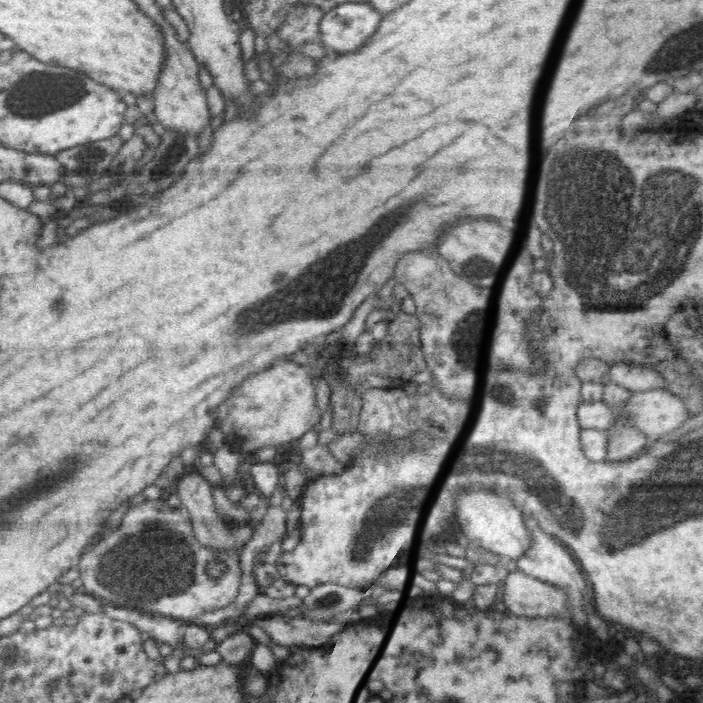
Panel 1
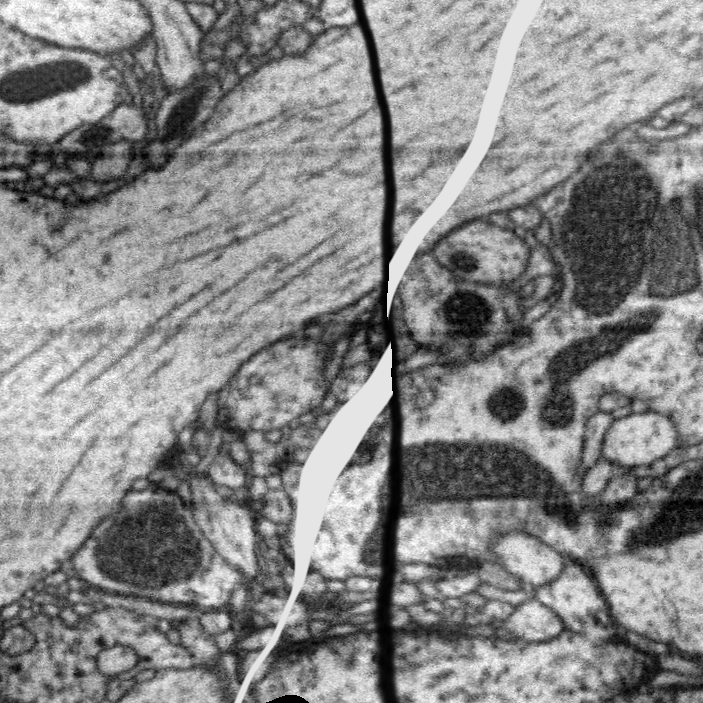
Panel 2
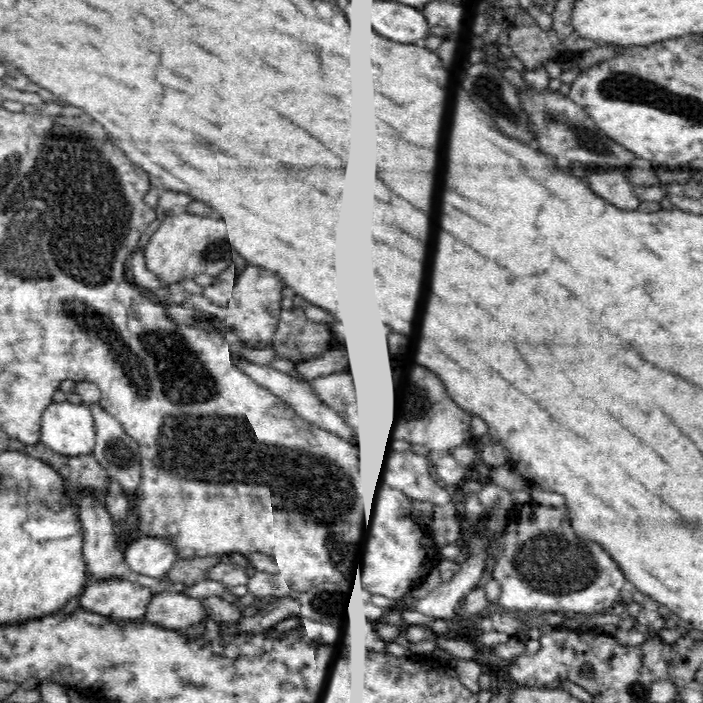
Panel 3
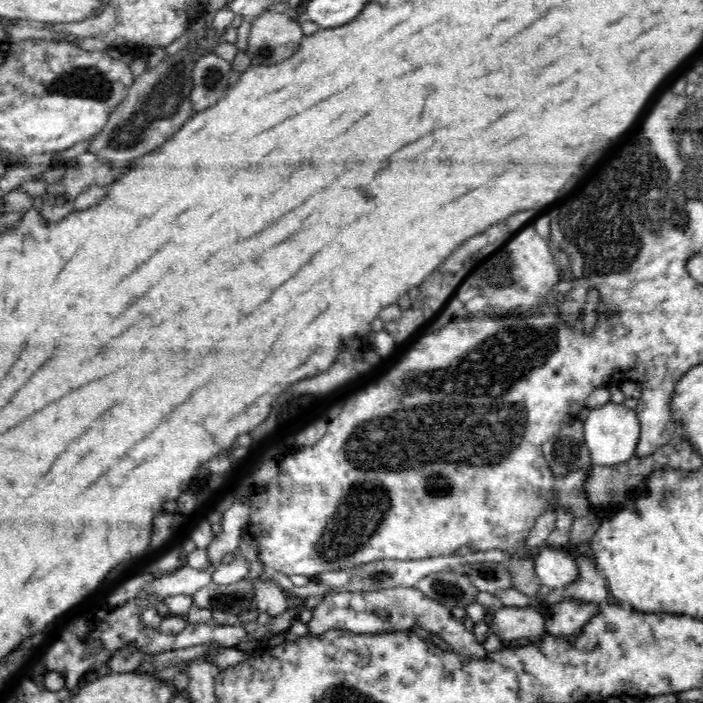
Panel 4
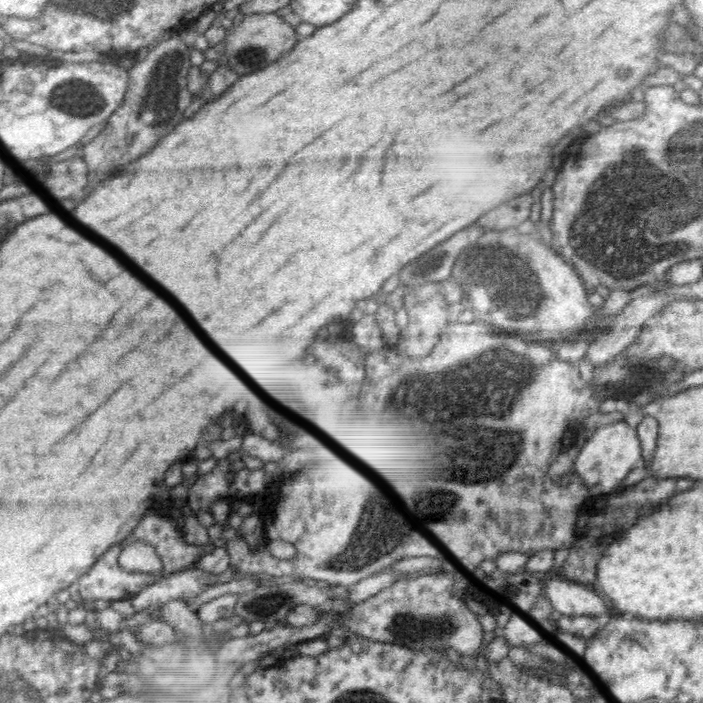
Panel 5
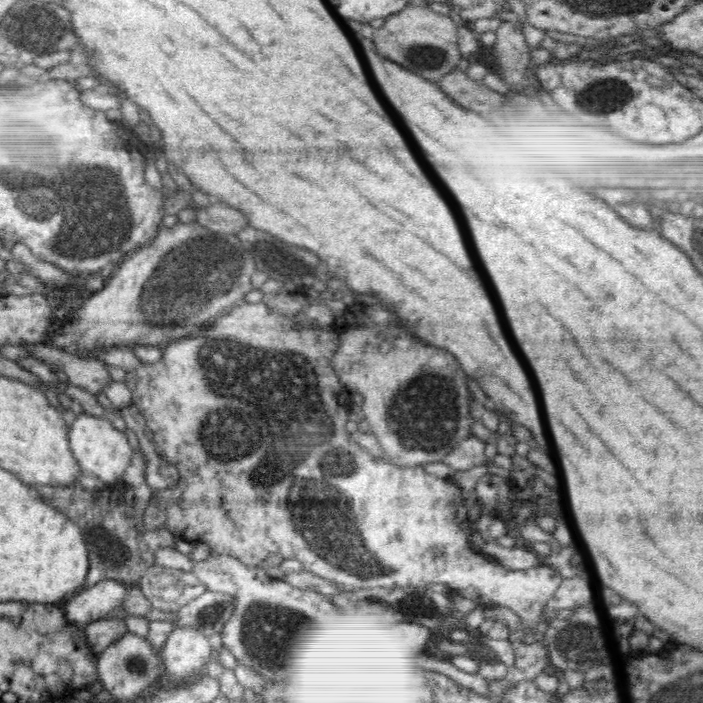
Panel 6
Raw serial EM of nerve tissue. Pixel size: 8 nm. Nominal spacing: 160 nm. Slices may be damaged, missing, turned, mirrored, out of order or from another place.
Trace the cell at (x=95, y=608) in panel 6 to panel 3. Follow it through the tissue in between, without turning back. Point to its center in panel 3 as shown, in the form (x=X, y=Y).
(x=149, y=557)

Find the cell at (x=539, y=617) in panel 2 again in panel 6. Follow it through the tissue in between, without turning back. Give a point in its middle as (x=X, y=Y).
(x=185, y=652)

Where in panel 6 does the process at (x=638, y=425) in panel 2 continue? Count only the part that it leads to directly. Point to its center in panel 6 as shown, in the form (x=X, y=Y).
(x=101, y=451)

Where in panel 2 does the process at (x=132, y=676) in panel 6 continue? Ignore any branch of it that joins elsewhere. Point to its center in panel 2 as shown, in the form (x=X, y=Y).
(x=575, y=597)

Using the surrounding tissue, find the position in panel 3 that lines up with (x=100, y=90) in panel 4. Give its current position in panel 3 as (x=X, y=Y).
(x=603, y=96)

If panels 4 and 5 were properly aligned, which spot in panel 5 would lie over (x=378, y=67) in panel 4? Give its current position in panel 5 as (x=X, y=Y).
(x=367, y=65)

